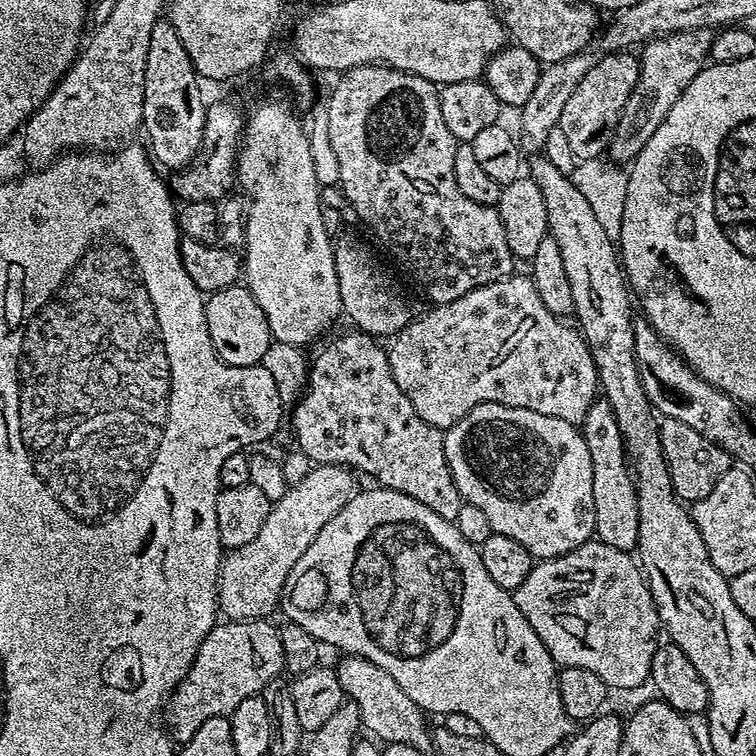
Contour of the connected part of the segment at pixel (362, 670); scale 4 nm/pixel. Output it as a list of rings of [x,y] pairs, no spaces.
[[[345,655],[343,659],[341,664],[335,665],[336,677],[338,682],[342,682],[345,697],[358,706],[361,725],[367,731],[369,728],[377,736],[375,739],[384,744],[414,746],[414,750],[422,754],[431,753],[432,728],[428,724],[429,717],[424,709],[412,701],[410,694],[406,694],[406,690],[402,690],[402,686],[398,686],[398,682],[394,682],[386,670],[382,670],[382,666],[374,666],[374,662],[361,656]]]

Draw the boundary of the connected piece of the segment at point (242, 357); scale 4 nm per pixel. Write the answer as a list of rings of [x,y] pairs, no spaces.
[[[247,286],[211,293],[204,302],[204,317],[216,357],[230,366],[257,367],[263,361],[266,350],[274,343],[268,316]]]

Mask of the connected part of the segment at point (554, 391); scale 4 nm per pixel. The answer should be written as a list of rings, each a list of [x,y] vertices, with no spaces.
[[[519,274],[503,276],[498,282],[478,286],[470,294],[462,294],[462,298],[454,298],[454,302],[429,309],[425,316],[409,319],[408,325],[396,333],[387,353],[394,382],[398,382],[402,394],[410,398],[410,406],[430,426],[450,429],[479,404],[525,408],[534,410],[534,414],[550,414],[583,425],[588,405],[594,399],[592,391],[598,388],[596,363],[579,331],[546,310],[531,278]]]

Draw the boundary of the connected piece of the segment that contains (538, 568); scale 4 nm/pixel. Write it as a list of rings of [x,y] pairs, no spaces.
[[[593,538],[570,550],[570,554],[533,563],[530,574],[526,574],[526,582],[516,588],[514,595],[518,610],[522,610],[534,634],[542,638],[542,646],[546,646],[557,665],[594,670],[594,674],[598,674],[612,690],[649,683],[652,659],[658,647],[656,631],[659,633],[662,625],[648,581],[639,563],[629,553],[614,550],[614,546],[606,546]]]

